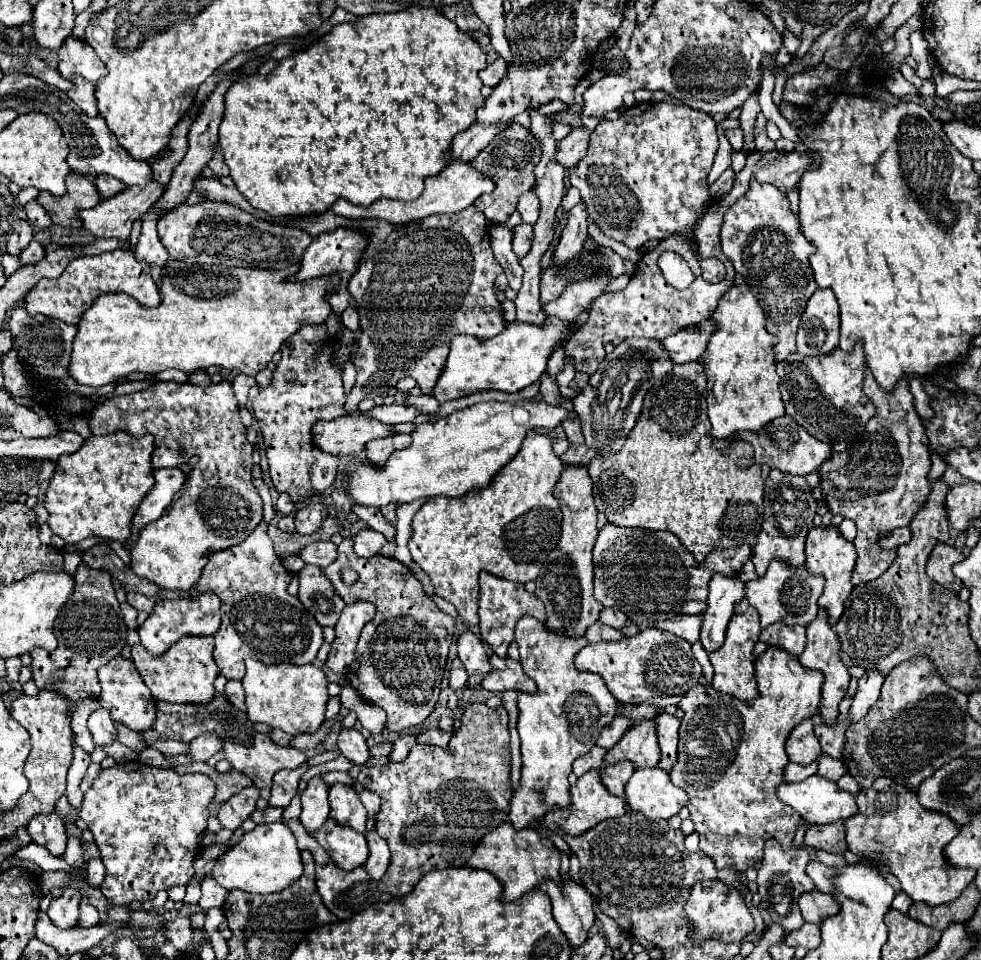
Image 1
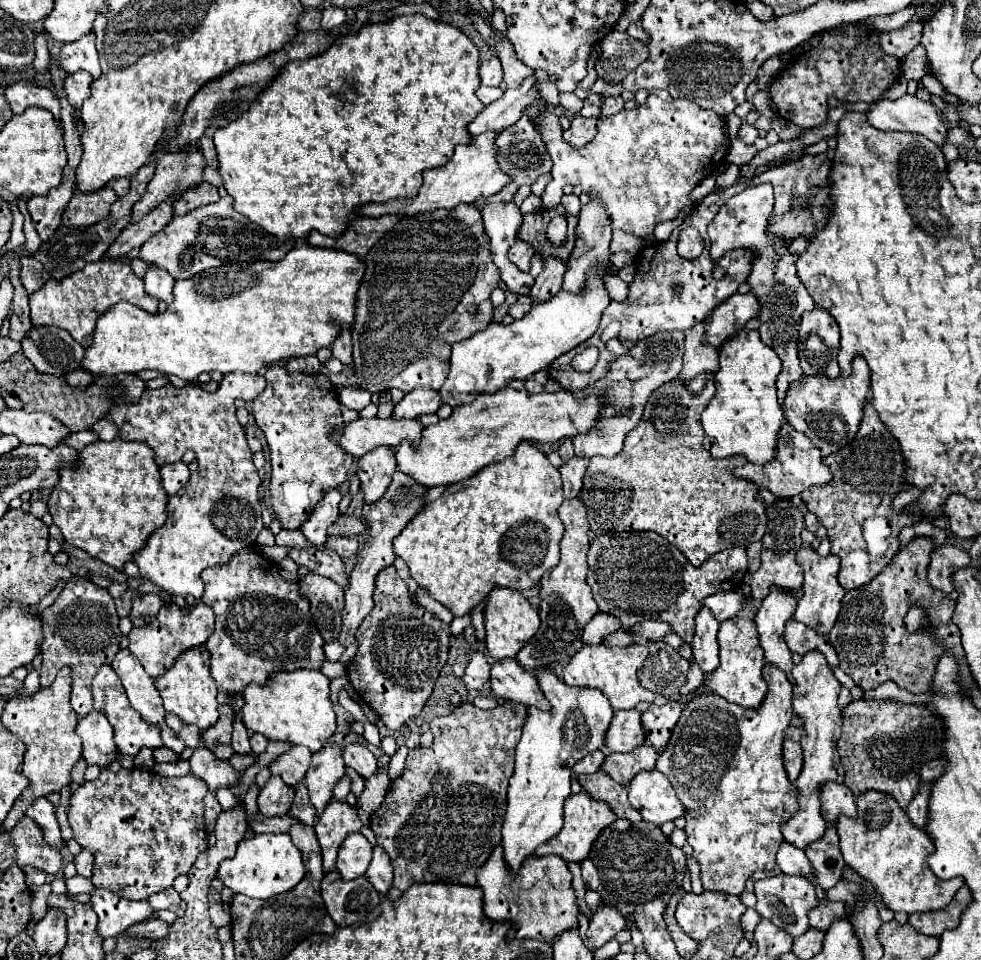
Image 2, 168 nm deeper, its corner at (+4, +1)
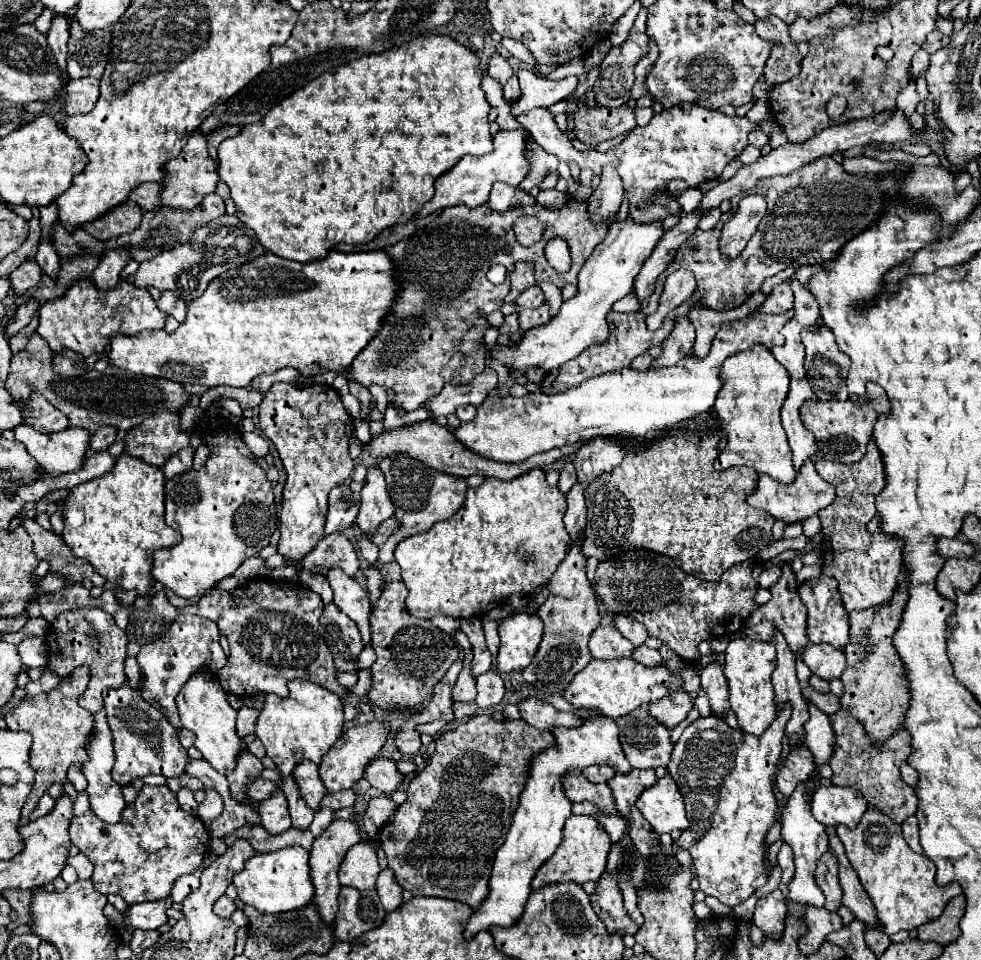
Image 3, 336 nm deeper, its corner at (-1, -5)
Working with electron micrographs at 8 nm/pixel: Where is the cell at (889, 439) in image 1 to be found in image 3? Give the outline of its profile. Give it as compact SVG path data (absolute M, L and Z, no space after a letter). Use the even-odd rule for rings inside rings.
M874 440L868 442L864 458L856 464L838 464L830 460L816 460L816 472L836 488L832 506L818 512L822 522L822 574L838 582L840 600L846 612L866 610L888 602L898 586L902 568L902 540L890 536L876 536L866 530L866 524L876 516L876 492L884 488L884 464Z

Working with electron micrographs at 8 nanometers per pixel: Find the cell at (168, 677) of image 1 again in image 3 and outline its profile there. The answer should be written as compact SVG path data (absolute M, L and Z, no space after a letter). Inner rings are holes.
M204 670L200 672L200 676L192 676L192 680L188 680L188 684L180 690L176 704L180 712L180 722L186 730L194 732L194 746L200 750L204 760L210 762L210 766L220 774L230 774L236 766L238 754L246 750L246 746L236 734L236 710L228 704L226 692L220 688L218 678Z

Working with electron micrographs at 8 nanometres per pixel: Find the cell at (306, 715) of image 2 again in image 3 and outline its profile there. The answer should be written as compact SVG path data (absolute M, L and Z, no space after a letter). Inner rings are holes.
M292 680L288 684L290 696L280 698L276 694L268 694L260 718L256 722L256 736L262 740L266 748L266 756L270 756L276 768L290 776L294 766L302 760L312 760L320 764L322 756L332 748L332 744L340 738L344 730L344 714L342 700L330 690L304 680Z

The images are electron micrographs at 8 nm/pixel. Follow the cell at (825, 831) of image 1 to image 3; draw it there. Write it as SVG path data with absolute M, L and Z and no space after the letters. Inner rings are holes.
M828 850L820 860L816 868L816 884L822 888L826 896L824 908L830 912L838 912L842 906L842 888L838 884L838 866L836 866L836 856Z

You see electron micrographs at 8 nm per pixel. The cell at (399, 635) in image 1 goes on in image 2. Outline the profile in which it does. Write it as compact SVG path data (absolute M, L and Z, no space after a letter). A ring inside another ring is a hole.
M395 566L383 568L375 578L375 592L373 592L375 608L369 612L369 618L365 618L357 630L357 654L349 662L349 682L355 688L355 692L377 712L379 720L389 730L399 730L405 726L411 718L419 716L421 708L425 706L427 698L433 692L433 684L439 678L439 672L443 664L447 662L447 650L449 650L449 624L441 622L435 614L427 612L423 606L419 606L411 594L409 586L397 576Z

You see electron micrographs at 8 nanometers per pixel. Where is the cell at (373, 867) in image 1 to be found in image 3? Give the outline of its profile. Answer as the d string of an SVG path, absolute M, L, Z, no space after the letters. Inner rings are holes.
M390 868L382 870L380 876L378 876L378 882L376 882L376 892L380 896L380 902L384 906L386 912L394 912L396 908L400 908L402 904L402 888L396 884L396 878L394 878L394 872Z

